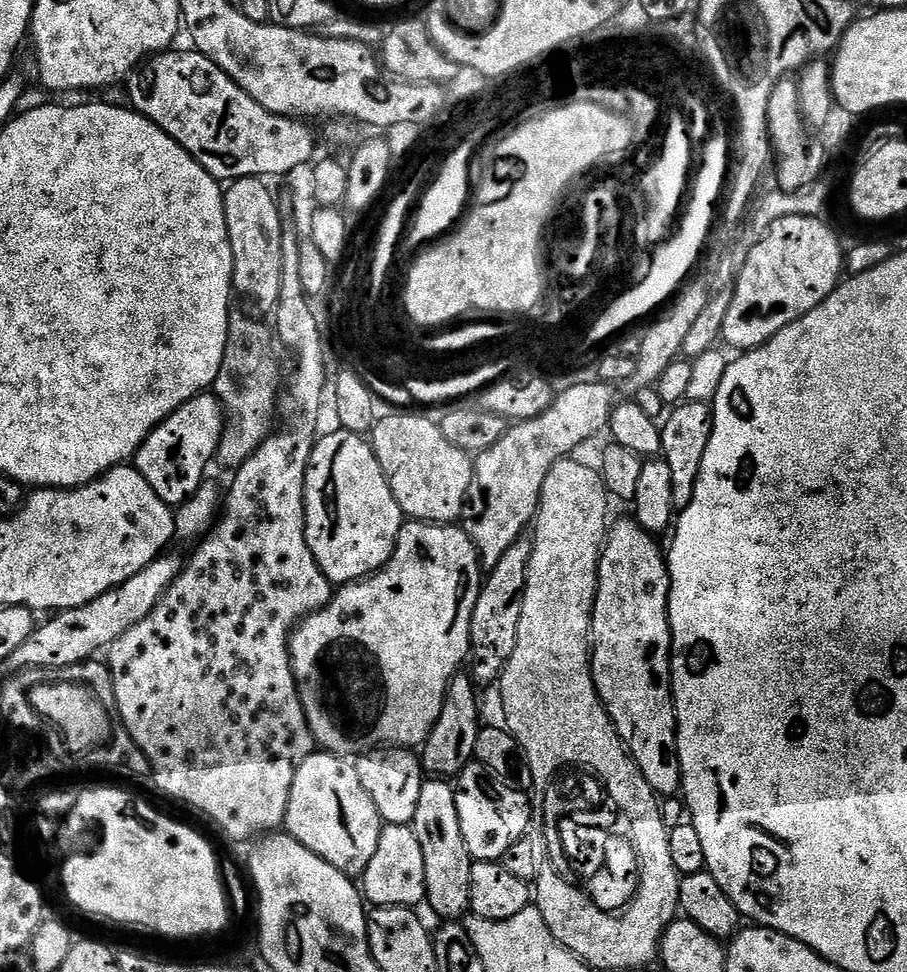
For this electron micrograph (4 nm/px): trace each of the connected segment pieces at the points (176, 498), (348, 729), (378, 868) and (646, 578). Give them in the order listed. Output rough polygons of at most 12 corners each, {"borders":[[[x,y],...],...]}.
{"borders":[[[217,396],[178,406],[136,451],[162,502],[185,504],[220,450]],[[405,523],[292,634],[317,745],[423,745],[472,651],[463,527]],[[384,824],[362,877],[378,908],[426,900],[426,858],[407,824]],[[634,518],[608,529],[592,677],[661,798],[681,791],[670,578]]]}

